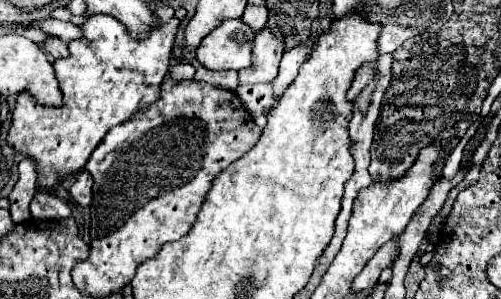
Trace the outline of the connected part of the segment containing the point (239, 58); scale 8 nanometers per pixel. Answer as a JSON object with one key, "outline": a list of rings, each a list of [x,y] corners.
{"outline":[[[223,20],[195,52],[201,66],[209,70],[241,70],[251,66],[255,32],[241,20]]]}

